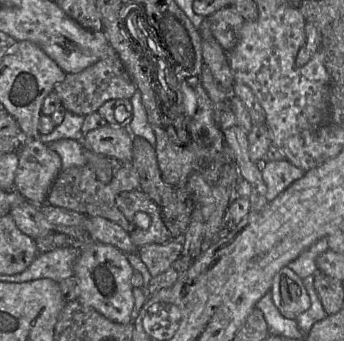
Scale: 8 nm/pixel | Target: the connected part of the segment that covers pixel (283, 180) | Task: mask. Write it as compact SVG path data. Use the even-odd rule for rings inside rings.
M266 156L261 164L263 180L267 186L266 198L268 202L305 175L305 171L296 167L287 159L269 161Z

